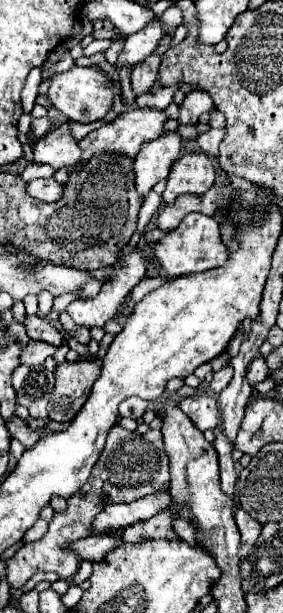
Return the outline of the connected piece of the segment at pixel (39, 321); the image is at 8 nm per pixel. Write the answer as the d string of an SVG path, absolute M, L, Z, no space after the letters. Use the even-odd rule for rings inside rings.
M26 314L24 326L26 326L26 332L32 340L44 340L44 342L50 342L50 344L56 344L56 346L60 346L62 340L64 340L62 332L46 316Z

